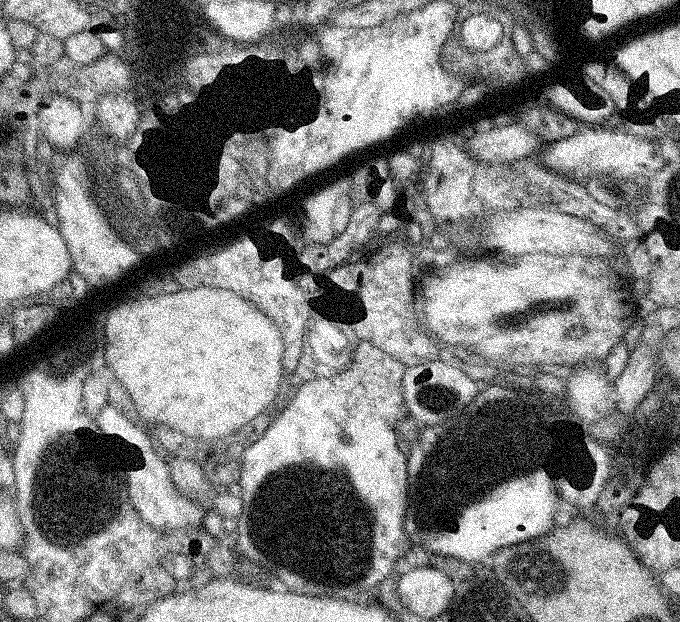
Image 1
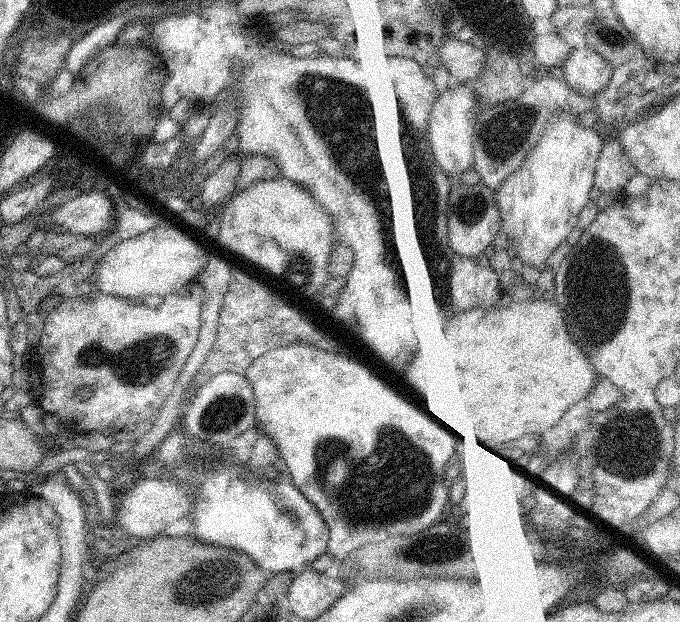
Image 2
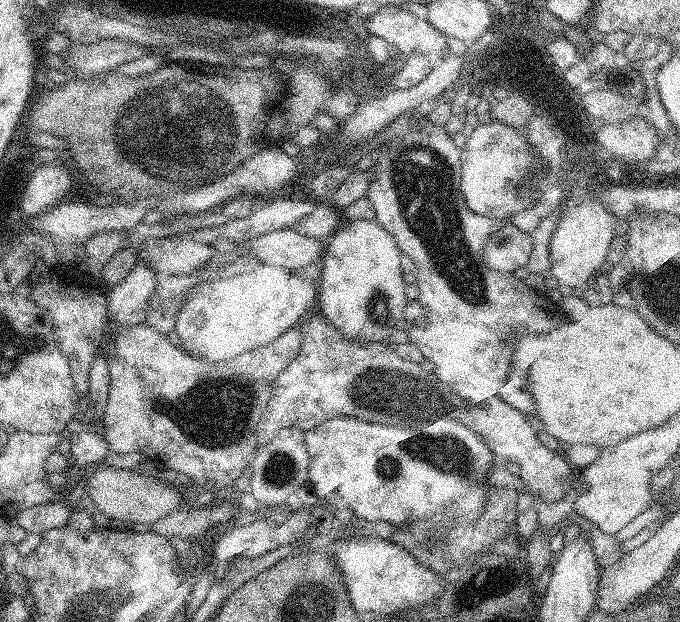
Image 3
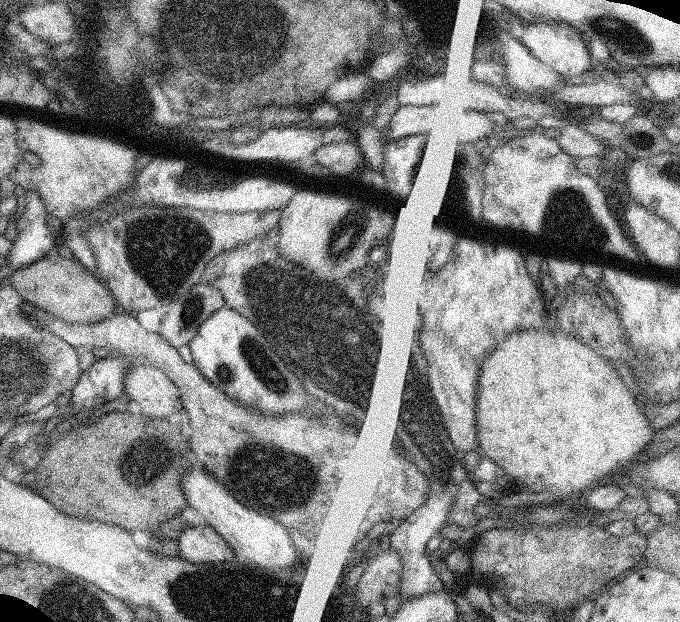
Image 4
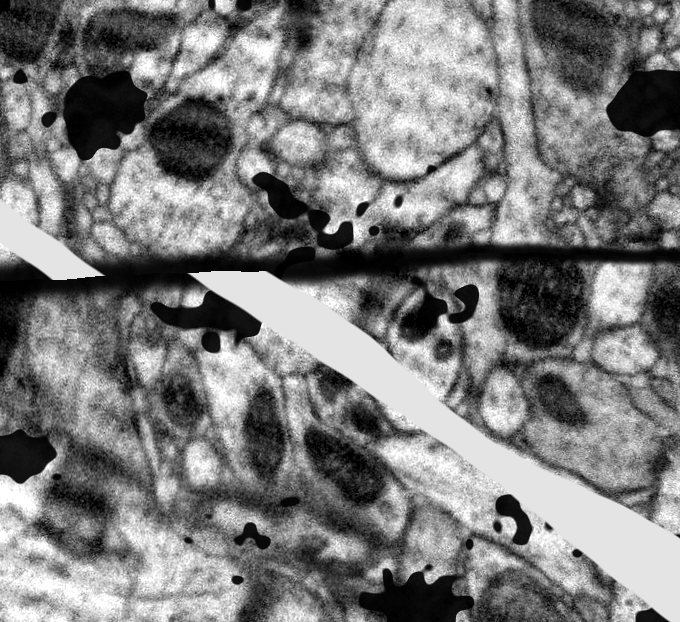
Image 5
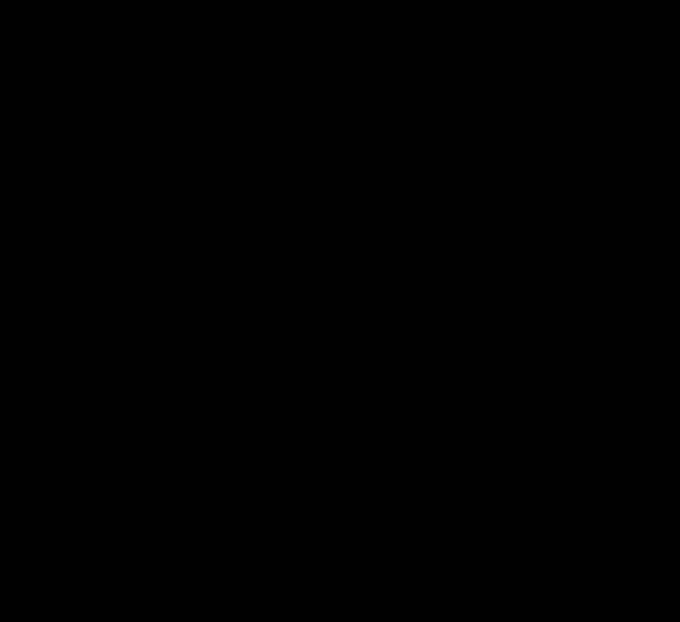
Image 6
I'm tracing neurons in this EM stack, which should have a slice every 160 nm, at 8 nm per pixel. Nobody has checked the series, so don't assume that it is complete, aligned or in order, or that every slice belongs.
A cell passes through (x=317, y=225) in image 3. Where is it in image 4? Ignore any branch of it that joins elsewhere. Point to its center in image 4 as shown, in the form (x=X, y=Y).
(x=345, y=160)

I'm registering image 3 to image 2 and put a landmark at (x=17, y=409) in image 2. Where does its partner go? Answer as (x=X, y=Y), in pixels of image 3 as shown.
(x=99, y=445)

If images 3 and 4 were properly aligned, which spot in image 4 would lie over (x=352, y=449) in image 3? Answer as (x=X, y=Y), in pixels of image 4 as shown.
(x=234, y=349)

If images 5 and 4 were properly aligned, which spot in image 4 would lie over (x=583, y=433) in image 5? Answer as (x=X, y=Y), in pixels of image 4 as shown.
(x=129, y=463)

